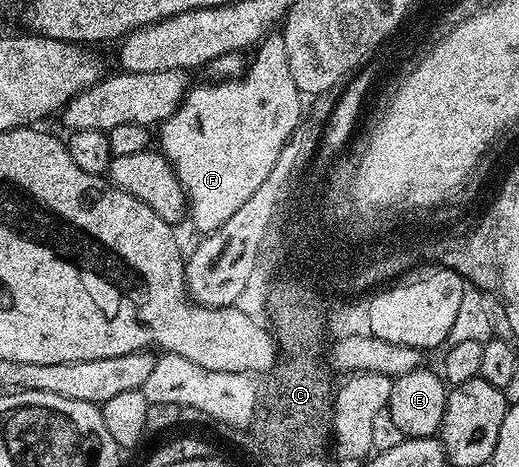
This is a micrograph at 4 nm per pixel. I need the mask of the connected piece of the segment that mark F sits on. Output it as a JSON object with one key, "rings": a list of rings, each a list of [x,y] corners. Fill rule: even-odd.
{"rings":[[[268,35],[254,49],[253,55],[255,57],[249,60],[242,76],[215,82],[219,84],[192,87],[177,111],[157,128],[158,151],[171,163],[171,168],[187,194],[189,220],[191,216],[199,234],[217,231],[249,198],[260,195],[259,187],[272,179],[270,170],[305,111],[305,105],[298,100],[297,82],[293,82],[293,74],[289,74],[282,35]]]}

